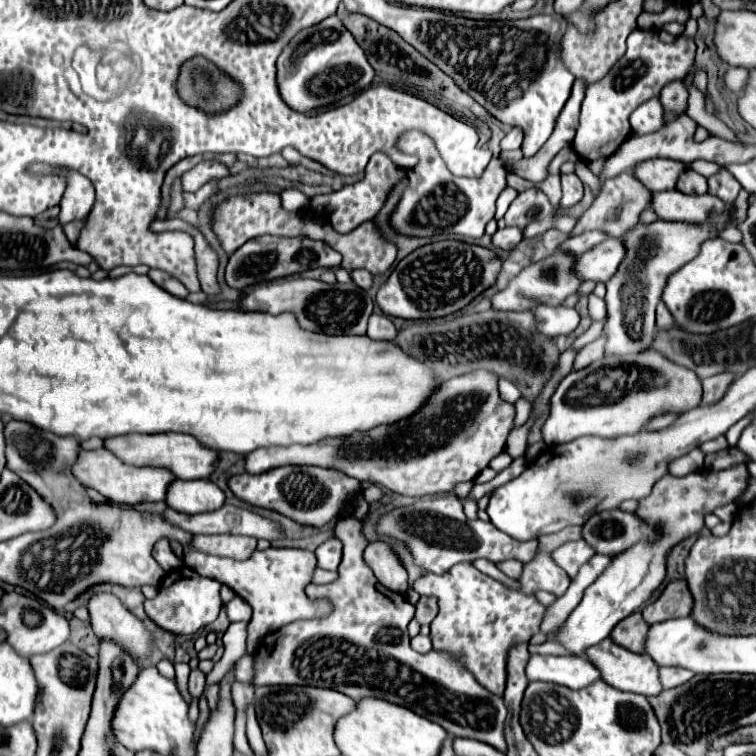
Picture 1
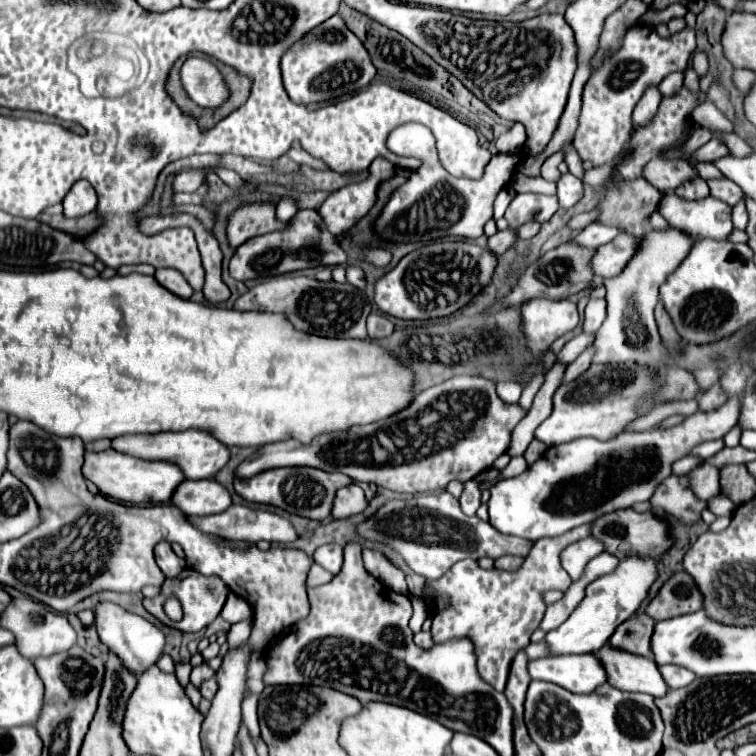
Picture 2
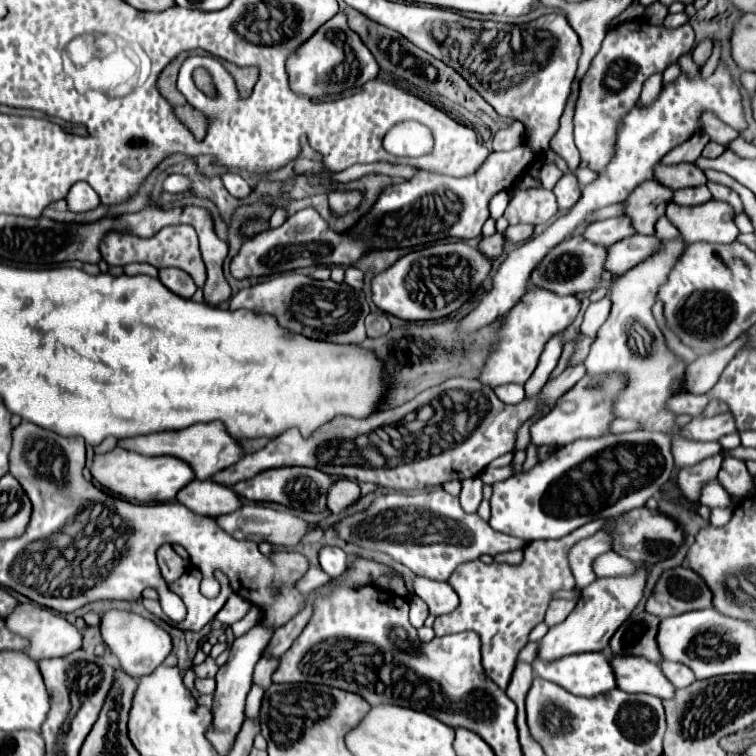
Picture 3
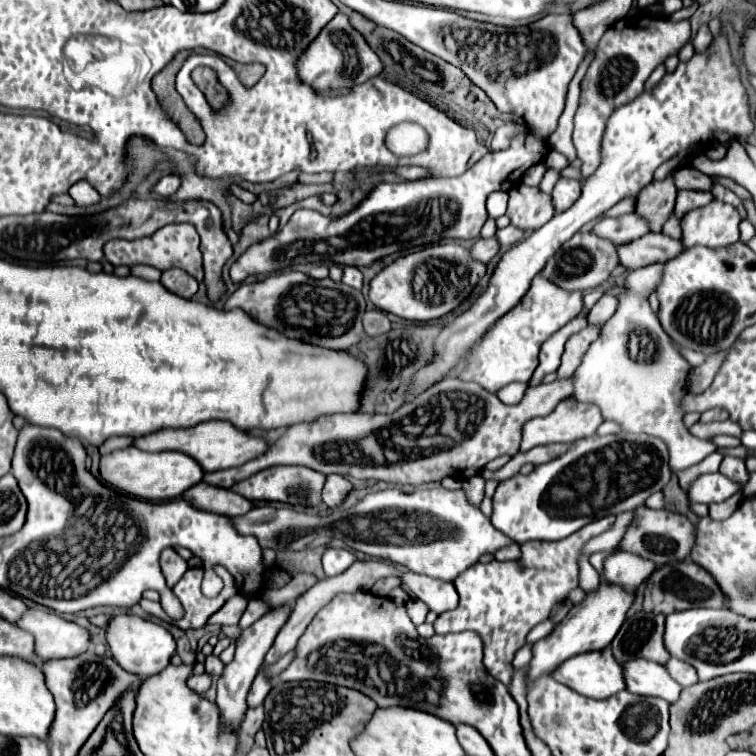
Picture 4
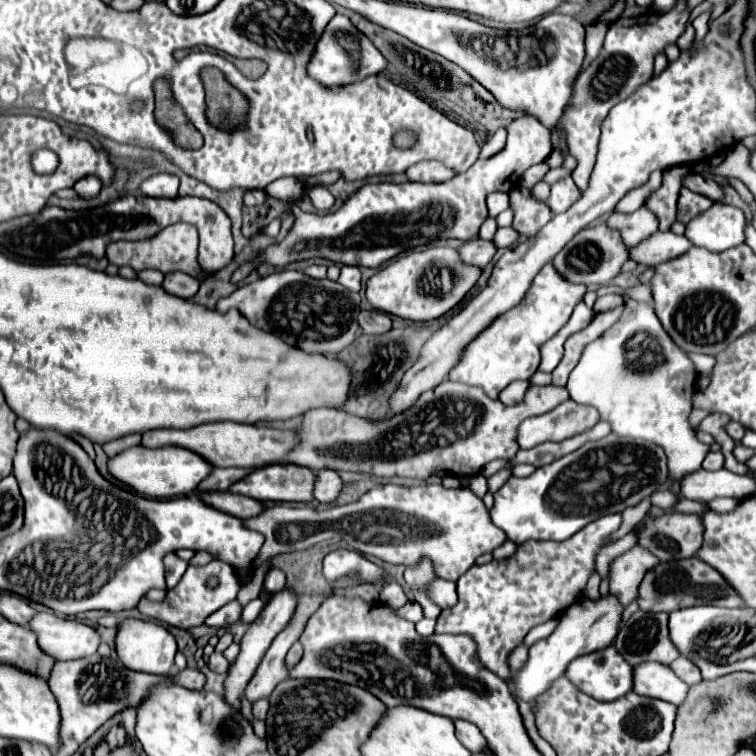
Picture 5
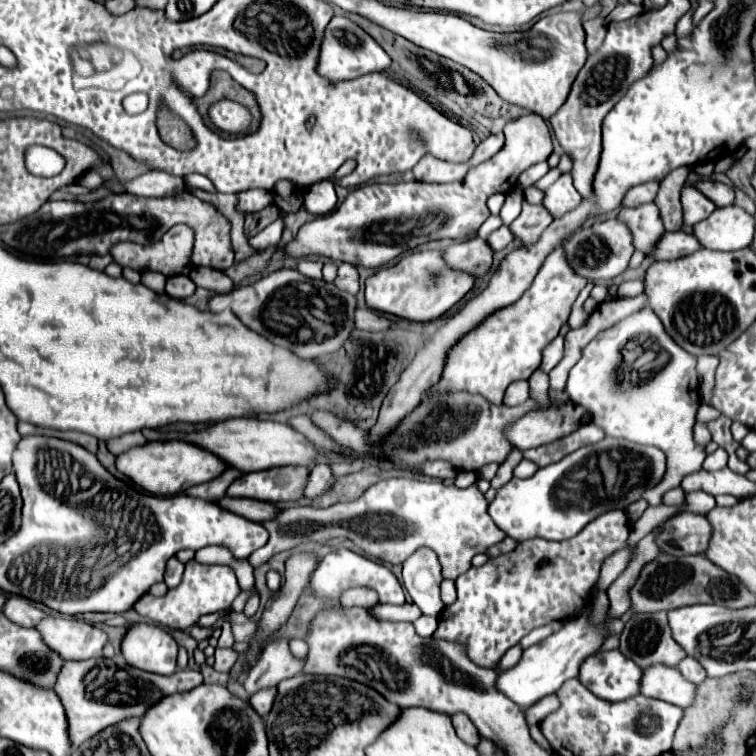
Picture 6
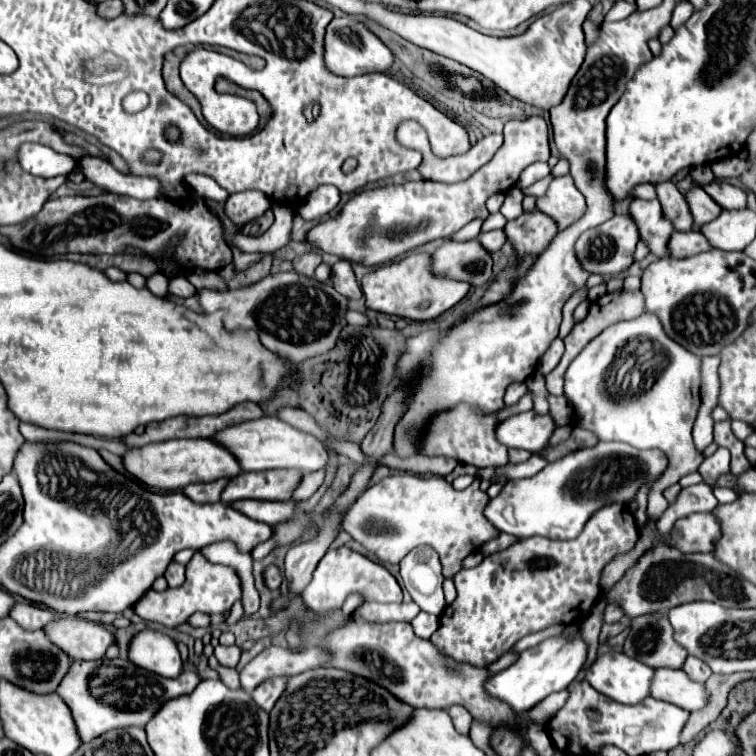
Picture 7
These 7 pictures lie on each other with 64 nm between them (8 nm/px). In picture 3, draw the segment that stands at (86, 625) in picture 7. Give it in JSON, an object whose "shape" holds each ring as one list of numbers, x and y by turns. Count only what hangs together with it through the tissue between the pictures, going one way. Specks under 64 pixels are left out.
{"shape":[[34,602,28,604,20,604,20,608,16,608,16,612,12,612,12,616,8,616,6,620,8,628,20,636,28,636,30,646,28,646,28,656,32,660,42,660,42,658,58,658,58,656,68,656,76,650,82,648,82,634,80,630,70,624,66,618,62,618,60,614,50,612,44,606,38,606]]}

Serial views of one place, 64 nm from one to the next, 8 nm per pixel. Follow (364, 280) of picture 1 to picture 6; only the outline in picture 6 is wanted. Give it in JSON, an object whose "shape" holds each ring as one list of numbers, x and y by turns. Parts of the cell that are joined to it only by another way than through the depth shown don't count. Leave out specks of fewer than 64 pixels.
{"shape":[[342,262,342,264,338,266,338,276,336,276,334,284,336,284,336,288,340,288,340,290,344,290,344,292,356,296,356,294,358,294,358,288,360,288,360,286,358,286,356,266]]}

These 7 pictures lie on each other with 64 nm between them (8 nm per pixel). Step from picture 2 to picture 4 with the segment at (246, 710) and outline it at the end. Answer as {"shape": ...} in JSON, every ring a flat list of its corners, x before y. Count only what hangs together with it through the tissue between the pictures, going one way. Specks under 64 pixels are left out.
{"shape":[[260,670,258,676,254,678,252,686,250,686,250,692,248,692,248,706,250,708,260,706,264,702,264,698,268,696,270,690,272,690,272,680,266,676,264,670]]}

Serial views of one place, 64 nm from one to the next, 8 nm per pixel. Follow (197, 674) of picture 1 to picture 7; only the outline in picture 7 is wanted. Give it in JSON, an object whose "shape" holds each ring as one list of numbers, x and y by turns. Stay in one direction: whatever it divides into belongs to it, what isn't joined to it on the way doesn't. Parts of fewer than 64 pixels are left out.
{"shape":[[216,646,214,656,222,666,236,666,240,660,240,648,238,646]]}

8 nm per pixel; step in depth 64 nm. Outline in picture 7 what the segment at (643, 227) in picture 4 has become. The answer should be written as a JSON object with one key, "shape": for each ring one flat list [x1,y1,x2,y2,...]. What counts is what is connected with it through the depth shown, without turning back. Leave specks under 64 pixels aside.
{"shape":[[632,200,630,204,630,216,636,220,640,228,640,236,648,242,650,252,654,252,658,258,670,256,670,236,674,234,672,222,660,214,660,202,654,200]]}

